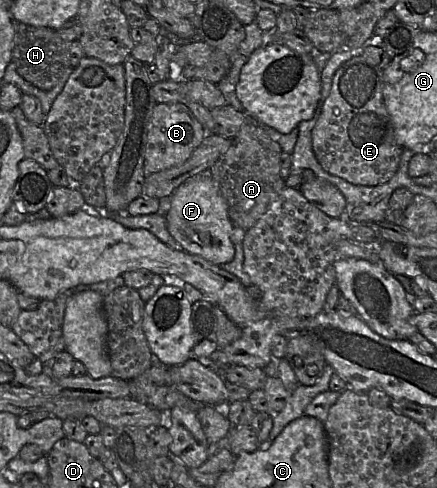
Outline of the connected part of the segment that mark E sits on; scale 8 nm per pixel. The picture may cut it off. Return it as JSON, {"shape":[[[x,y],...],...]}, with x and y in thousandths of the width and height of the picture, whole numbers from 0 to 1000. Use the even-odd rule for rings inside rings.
{"shape":[[[828,111],[780,133],[755,191],[735,205],[714,264],[716,311],[737,344],[799,375],[860,381],[906,355],[922,303],[911,295],[876,201],[876,143]]]}

